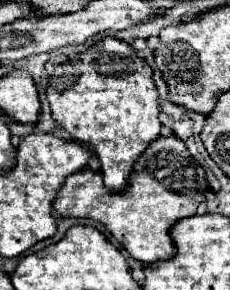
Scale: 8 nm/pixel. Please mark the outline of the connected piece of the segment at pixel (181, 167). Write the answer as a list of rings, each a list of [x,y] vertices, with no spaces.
[[[171,135],[159,137],[141,153],[135,161],[127,189],[109,191],[103,185],[101,173],[83,169],[65,179],[53,201],[53,209],[61,217],[93,219],[103,223],[133,259],[149,265],[167,261],[177,253],[169,231],[179,219],[197,213],[197,207],[205,201],[205,191],[207,179],[203,167],[191,157],[185,143]]]

